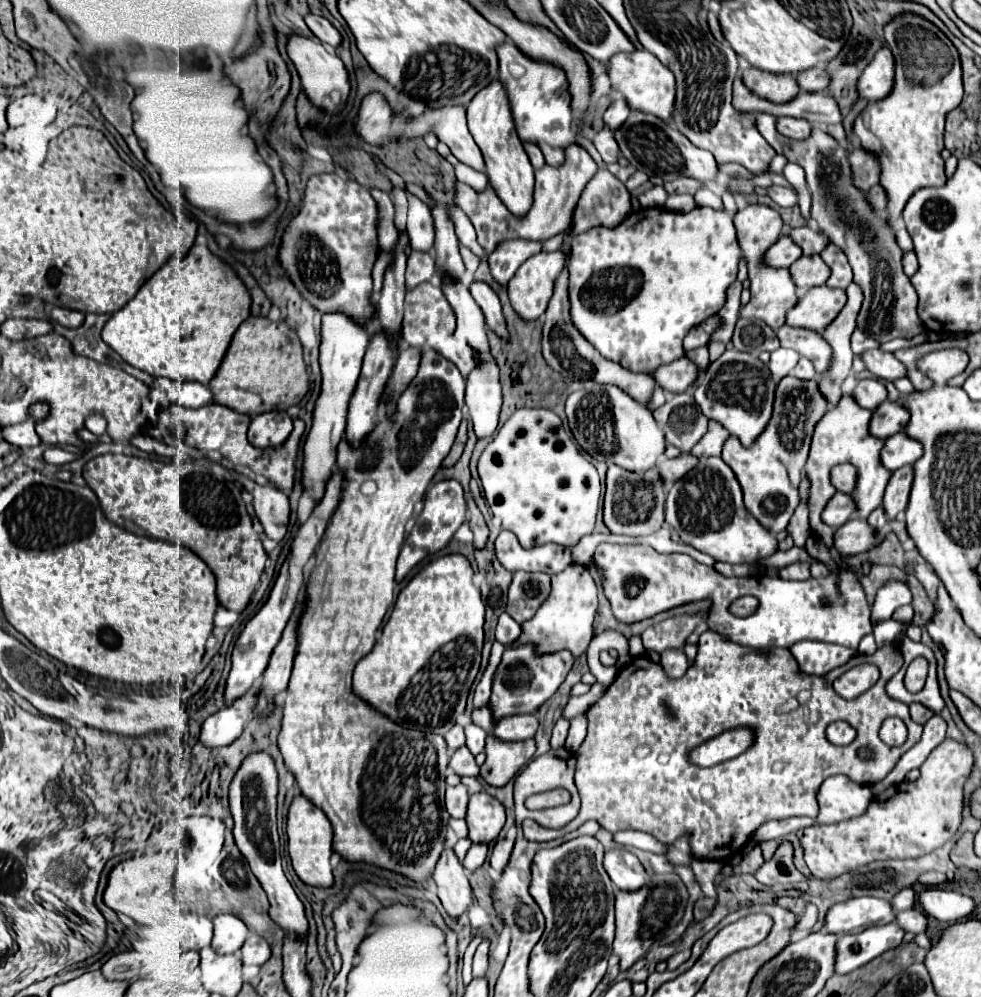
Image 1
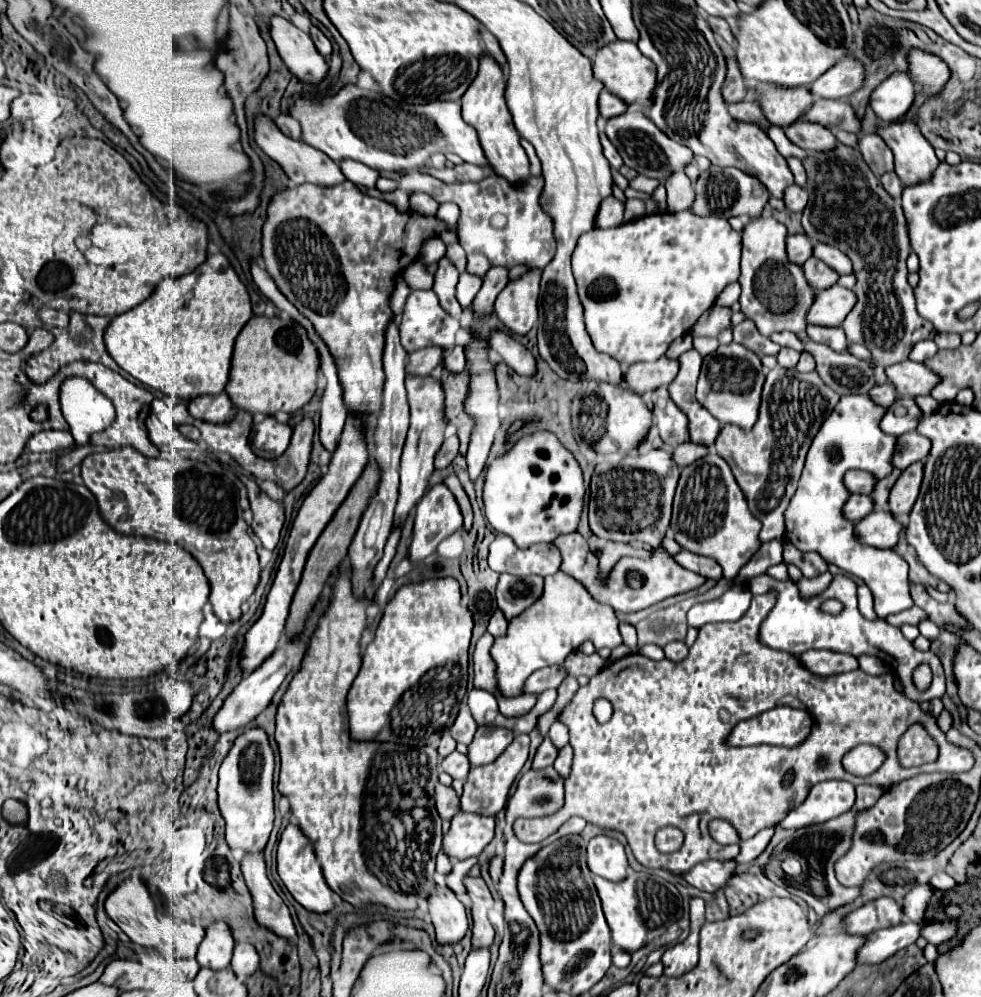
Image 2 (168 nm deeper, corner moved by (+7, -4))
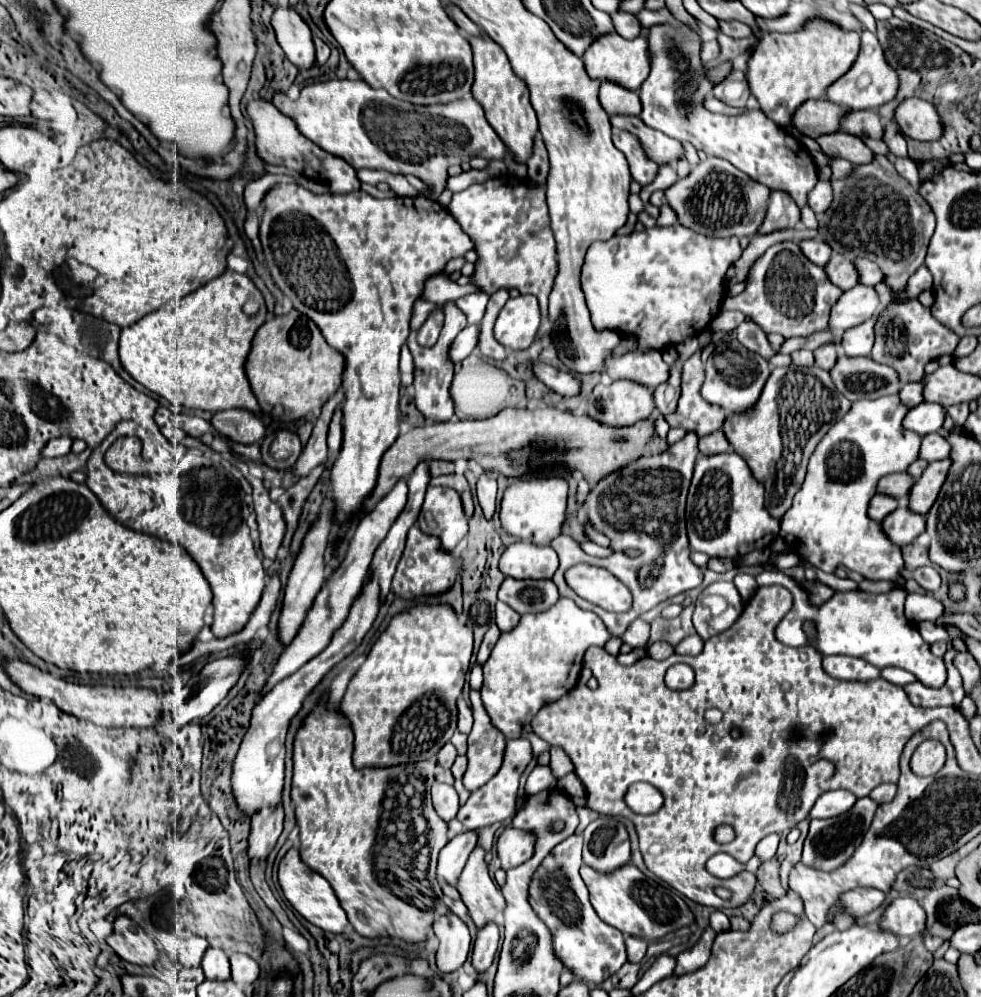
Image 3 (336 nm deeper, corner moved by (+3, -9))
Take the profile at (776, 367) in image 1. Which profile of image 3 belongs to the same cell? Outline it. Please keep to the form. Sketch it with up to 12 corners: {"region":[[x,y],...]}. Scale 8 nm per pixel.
{"region":[[796,350],[792,360],[796,366],[812,366],[814,352]]}

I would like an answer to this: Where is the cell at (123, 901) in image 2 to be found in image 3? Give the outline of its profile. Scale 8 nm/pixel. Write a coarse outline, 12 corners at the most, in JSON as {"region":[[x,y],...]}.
{"region":[[126,916],[106,944],[120,960],[150,966],[158,956],[150,936]]}

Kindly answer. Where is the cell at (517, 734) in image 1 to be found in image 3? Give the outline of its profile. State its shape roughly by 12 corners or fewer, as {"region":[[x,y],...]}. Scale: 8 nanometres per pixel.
{"region":[[470,690],[474,728],[468,736],[472,792],[500,768],[506,738],[490,724],[478,690]]}

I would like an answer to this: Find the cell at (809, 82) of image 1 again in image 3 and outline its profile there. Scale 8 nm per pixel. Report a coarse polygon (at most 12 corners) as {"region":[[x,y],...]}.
{"region":[[864,30],[852,68],[828,100],[878,110],[896,98],[898,74],[876,34]]}

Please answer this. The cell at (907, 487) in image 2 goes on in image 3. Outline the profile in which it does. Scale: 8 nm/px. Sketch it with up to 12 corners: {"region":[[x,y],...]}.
{"region":[[950,458],[930,462],[914,482],[910,508],[928,514],[928,510],[948,476]]}

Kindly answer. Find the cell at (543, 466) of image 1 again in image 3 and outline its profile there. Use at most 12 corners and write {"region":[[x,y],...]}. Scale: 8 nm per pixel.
{"region":[[518,480],[500,524],[522,542],[550,544],[566,518],[568,484]]}

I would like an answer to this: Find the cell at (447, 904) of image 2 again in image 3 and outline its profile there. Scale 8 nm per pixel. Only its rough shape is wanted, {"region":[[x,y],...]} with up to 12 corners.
{"region":[[452,912],[434,922],[442,974],[462,968],[468,926]]}

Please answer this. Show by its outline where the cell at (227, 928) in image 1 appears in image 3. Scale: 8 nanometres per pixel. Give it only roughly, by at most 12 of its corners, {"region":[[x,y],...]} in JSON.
{"region":[[208,948],[202,970],[208,980],[230,978],[228,956]]}

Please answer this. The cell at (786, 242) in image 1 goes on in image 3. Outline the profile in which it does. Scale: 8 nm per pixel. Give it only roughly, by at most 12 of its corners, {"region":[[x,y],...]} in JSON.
{"region":[[802,240],[808,260],[826,266],[832,248],[824,240]]}

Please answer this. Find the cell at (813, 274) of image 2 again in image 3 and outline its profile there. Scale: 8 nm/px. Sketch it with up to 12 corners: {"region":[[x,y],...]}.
{"region":[[832,256],[826,274],[832,284],[850,290],[858,284],[854,262]]}

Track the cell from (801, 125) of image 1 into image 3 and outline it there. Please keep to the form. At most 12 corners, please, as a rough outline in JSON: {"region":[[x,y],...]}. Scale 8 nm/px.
{"region":[[844,130],[820,136],[826,154],[868,164],[874,152]]}

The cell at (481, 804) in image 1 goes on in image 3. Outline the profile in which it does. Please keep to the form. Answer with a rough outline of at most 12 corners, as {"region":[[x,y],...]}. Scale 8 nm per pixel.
{"region":[[476,832],[452,838],[440,852],[436,874],[456,886]]}

